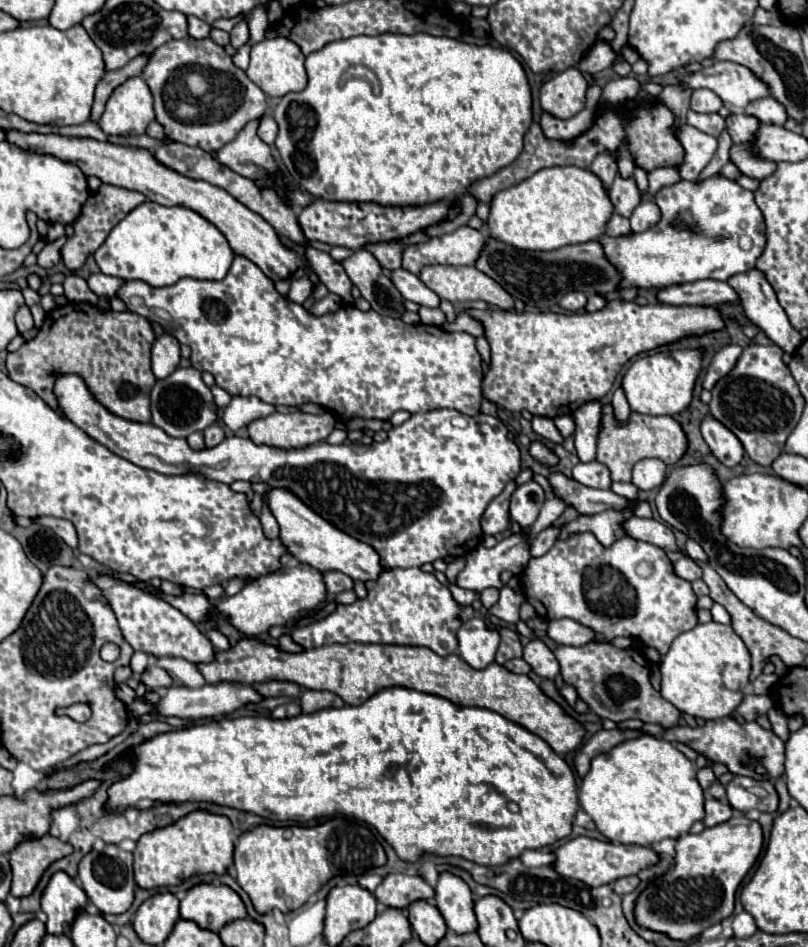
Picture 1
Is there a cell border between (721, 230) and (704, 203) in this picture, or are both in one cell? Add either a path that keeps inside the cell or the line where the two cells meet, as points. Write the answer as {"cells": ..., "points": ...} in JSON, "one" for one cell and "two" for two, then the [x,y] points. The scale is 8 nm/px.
{"cells":"one","points":[[709,225]]}

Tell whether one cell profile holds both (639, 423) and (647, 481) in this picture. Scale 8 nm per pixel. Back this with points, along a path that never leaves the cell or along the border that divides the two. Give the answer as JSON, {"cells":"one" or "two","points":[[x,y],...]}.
{"cells":"two","points":[[631,482],[634,464],[640,460],[657,458],[668,466]]}

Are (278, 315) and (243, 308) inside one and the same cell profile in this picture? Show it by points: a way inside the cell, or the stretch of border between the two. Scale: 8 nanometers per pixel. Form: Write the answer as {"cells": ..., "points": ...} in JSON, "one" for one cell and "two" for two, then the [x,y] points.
{"cells":"one","points":[[254,296]]}

